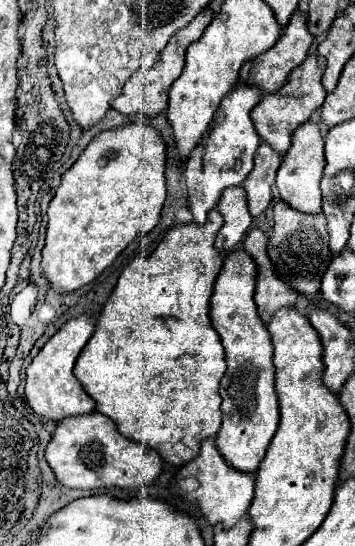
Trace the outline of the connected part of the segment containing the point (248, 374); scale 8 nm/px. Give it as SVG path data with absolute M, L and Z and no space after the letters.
M243 250L231 252L215 280L215 290L211 296L211 310L209 318L213 328L217 330L221 344L225 348L225 362L227 372L221 378L219 394L223 398L223 424L217 434L217 450L225 458L229 466L235 470L253 474L265 452L267 446L277 432L279 422L279 408L277 408L277 394L275 394L275 368L271 362L273 346L269 340L269 332L261 322L253 292L255 292L255 264L249 254Z

